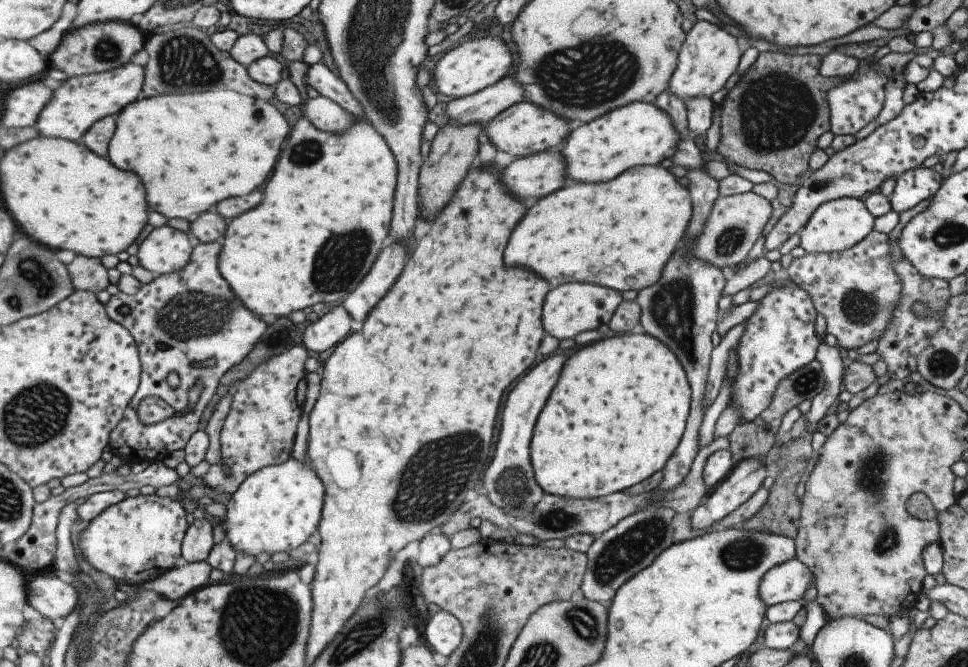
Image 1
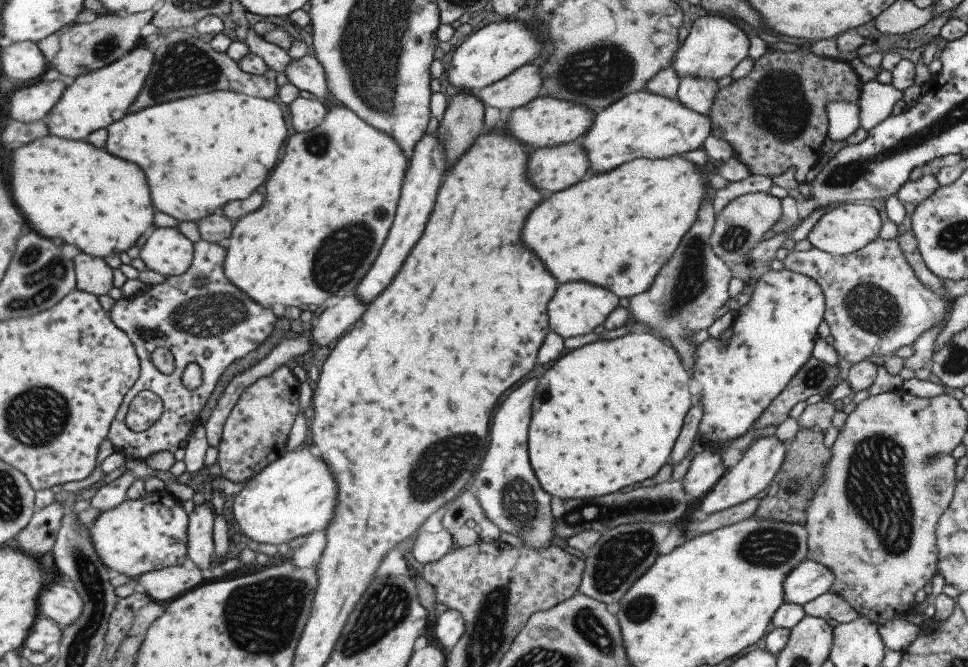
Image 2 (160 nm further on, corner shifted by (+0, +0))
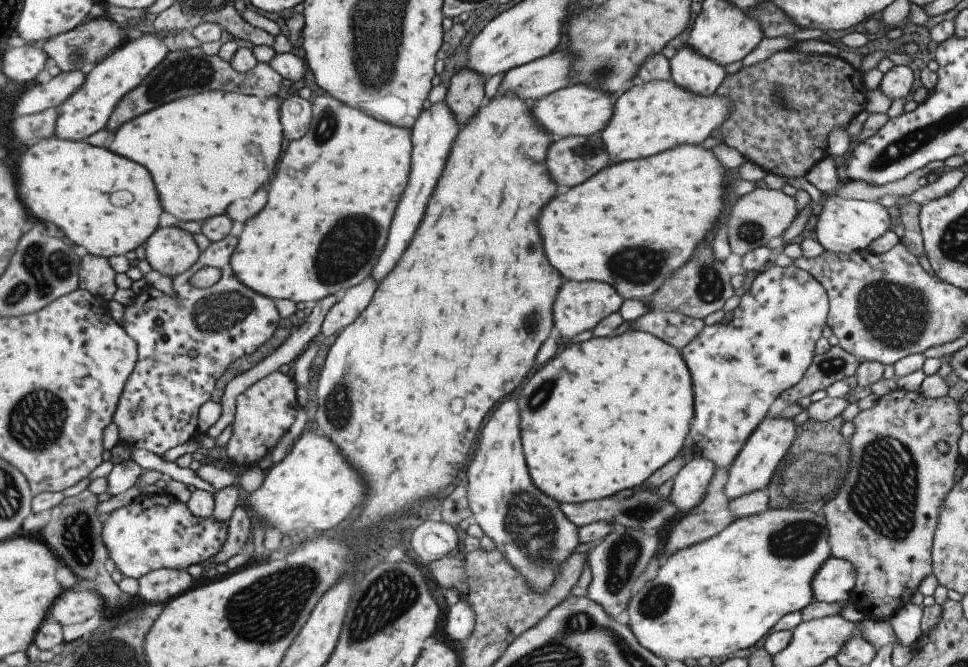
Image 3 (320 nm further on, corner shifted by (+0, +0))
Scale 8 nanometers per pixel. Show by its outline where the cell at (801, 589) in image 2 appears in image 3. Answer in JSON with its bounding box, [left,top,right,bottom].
[810,557,855,603]

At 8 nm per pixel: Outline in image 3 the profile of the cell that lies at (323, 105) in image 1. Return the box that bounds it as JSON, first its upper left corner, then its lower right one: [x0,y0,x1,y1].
[281,94,311,141]

